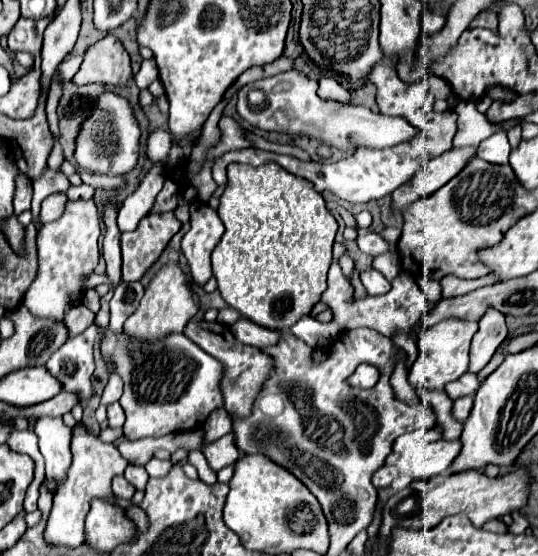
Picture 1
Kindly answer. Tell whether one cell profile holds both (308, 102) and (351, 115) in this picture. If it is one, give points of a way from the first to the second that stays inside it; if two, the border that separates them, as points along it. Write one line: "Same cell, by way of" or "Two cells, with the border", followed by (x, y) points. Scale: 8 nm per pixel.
Same cell, by way of (328, 117)

